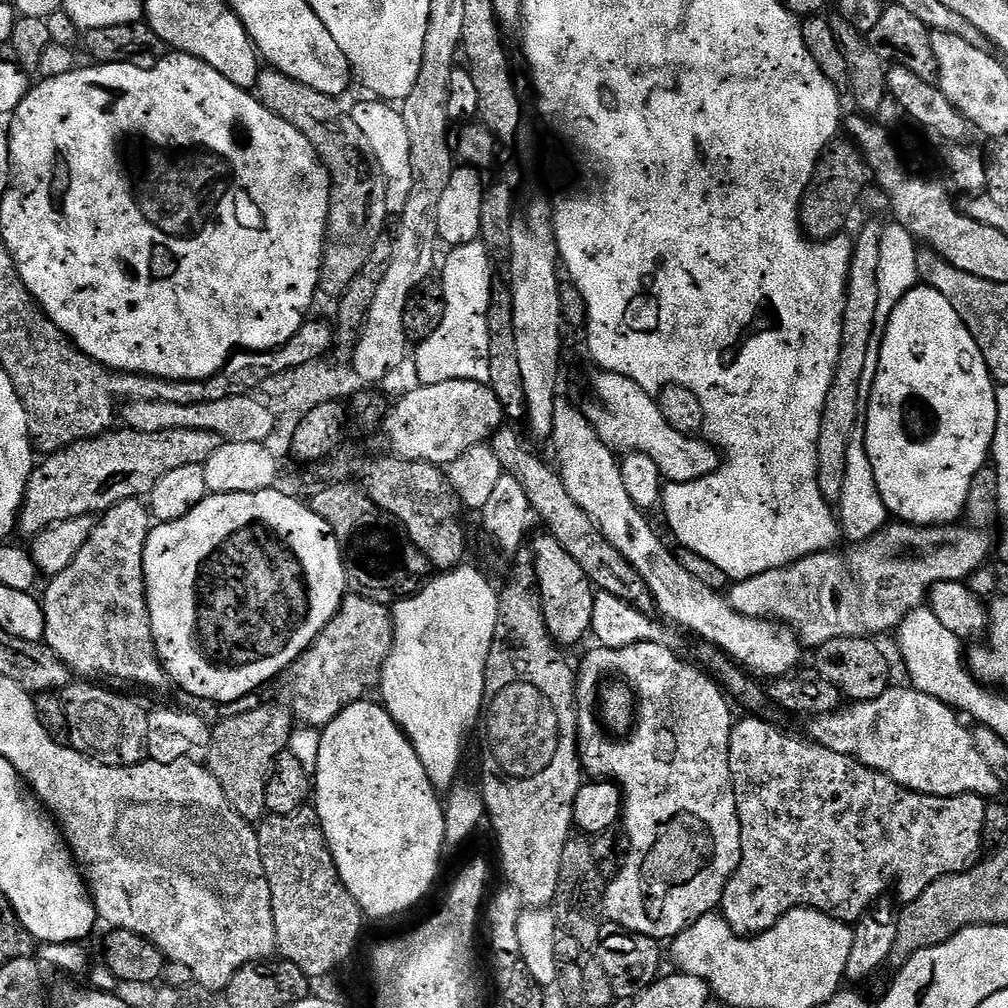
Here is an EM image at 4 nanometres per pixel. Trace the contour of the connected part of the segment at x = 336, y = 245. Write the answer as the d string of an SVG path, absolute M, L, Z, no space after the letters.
M275 70L261 71L254 95L270 111L306 134L328 172L330 206L319 291L323 295L325 292L332 298L339 298L346 286L350 286L350 282L354 282L354 278L368 264L377 247L376 239L384 228L384 219L390 216L380 169L353 117L347 111L340 112L336 105L339 103L334 102L333 97L318 94L310 90L310 86L302 86L302 82L294 82L294 78L286 78L286 74Z

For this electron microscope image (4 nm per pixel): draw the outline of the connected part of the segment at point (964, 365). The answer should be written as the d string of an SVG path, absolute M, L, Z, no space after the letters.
M927 286L911 288L892 309L889 322L885 326L884 336L881 338L880 357L878 358L877 374L873 380L872 391L866 399L865 417L865 448L869 455L870 466L874 470L874 479L877 482L878 493L889 517L906 524L918 524L921 526L947 526L955 524L965 515L967 495L970 492L970 484L974 474L978 472L990 460L992 451L992 439L996 433L996 419L998 418L998 402L996 401L997 385L988 372L982 351L977 342L966 328L962 318L958 318L958 310L938 294L938 290Z

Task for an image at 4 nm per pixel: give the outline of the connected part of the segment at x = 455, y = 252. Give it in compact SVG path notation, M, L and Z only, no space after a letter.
M475 240L470 243L455 245L451 247L444 257L440 266L442 278L440 285L443 290L443 316L442 323L430 334L429 338L417 345L416 372L417 381L420 384L437 385L448 381L476 381L479 384L487 384L490 376L489 358L489 330L488 330L488 306L494 287L492 280L492 266L489 262L492 258L489 249L483 241Z

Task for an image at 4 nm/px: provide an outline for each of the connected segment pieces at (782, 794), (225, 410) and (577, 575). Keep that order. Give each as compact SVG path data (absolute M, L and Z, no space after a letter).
M737 719L730 734L730 778L736 795L738 818L742 830L742 858L738 870L724 887L720 899L719 911L724 920L736 932L737 936L758 936L761 932L770 930L790 910L795 908L813 908L843 924L855 925L857 920L873 907L872 904L887 888L893 888L900 902L916 900L926 886L933 884L938 878L966 872L981 859L980 848L984 844L984 805L983 796L923 796L920 792L911 792L886 778L882 773L859 764L854 758L834 754L834 750L826 750L821 744L811 739L791 736L764 720Z
M255 395L222 398L222 402L202 402L198 406L174 406L174 402L128 402L122 408L122 420L133 432L161 432L162 430L204 430L218 434L221 441L254 442L263 444L271 441L272 431L276 428L276 416L263 404L263 399L255 400Z
M541 534L533 544L530 544L532 553L532 568L536 572L536 591L540 597L540 610L544 613L544 621L548 632L557 645L576 644L592 630L592 611L596 592L588 575L574 562L566 550L554 537Z

